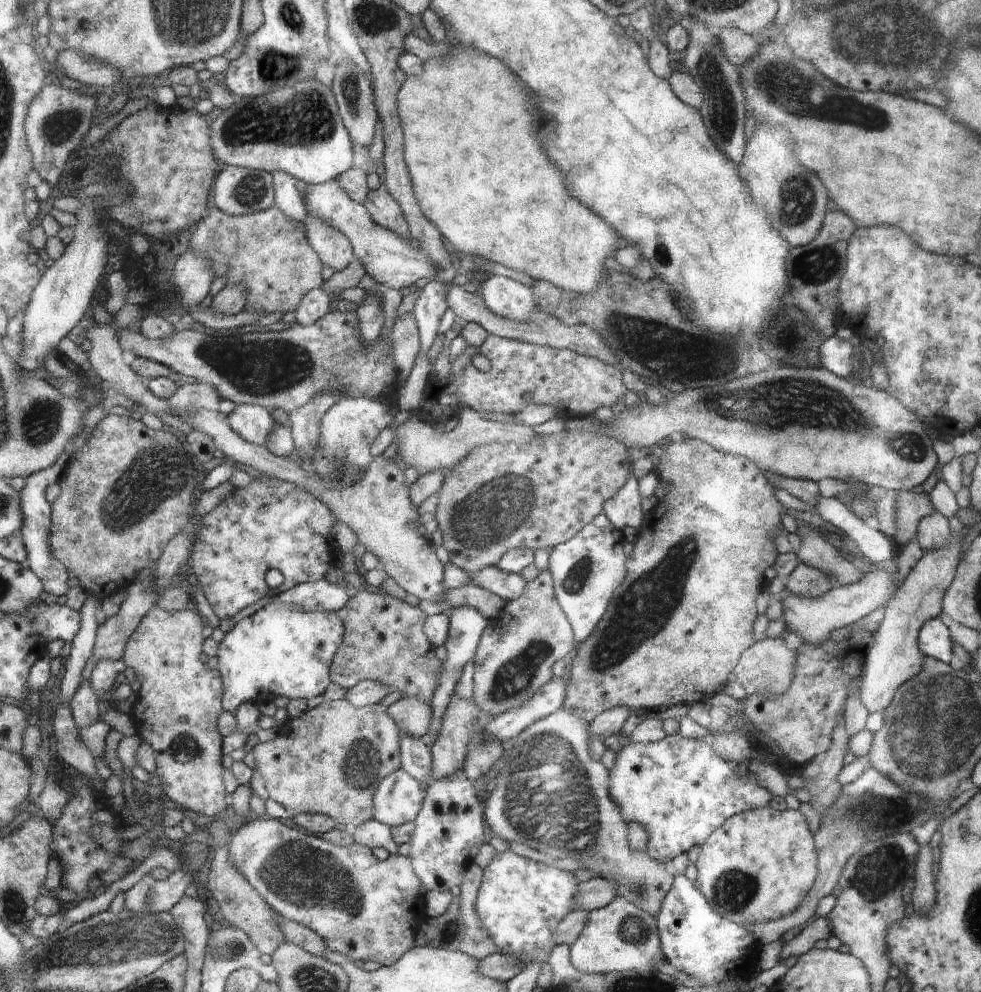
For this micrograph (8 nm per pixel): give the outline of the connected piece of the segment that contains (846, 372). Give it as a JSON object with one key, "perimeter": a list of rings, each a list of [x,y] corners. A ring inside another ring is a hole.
{"perimeter":[[[838,336],[828,337],[820,354],[822,354],[822,366],[832,374],[846,378],[854,372],[853,347],[846,340]]]}

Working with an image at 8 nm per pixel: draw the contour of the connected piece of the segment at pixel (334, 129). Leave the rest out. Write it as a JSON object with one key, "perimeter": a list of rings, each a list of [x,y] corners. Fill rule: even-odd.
{"perimeter":[[[316,79],[282,86],[258,98],[238,97],[234,106],[228,108],[228,112],[223,111],[213,122],[214,152],[217,159],[226,165],[270,172],[282,170],[307,185],[324,184],[354,166],[353,137],[346,130],[341,114],[338,114],[338,107],[331,86],[324,86]]]}

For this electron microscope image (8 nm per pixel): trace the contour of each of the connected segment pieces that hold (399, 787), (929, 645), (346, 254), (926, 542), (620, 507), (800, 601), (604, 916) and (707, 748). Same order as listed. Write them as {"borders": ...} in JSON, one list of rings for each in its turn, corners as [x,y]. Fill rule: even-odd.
{"borders":[[[[400,768],[390,773],[377,789],[373,818],[391,828],[397,827],[413,821],[423,804],[420,784],[409,771]]],[[[939,617],[925,623],[920,633],[920,648],[925,656],[950,663],[954,654],[953,644],[950,630]]],[[[309,212],[306,221],[306,234],[312,241],[313,249],[321,255],[322,262],[334,272],[344,270],[355,259],[350,240],[340,230],[334,230],[328,222],[310,217]]],[[[932,514],[922,518],[918,524],[915,540],[921,545],[924,552],[944,549],[949,542],[950,524],[942,514]]],[[[635,477],[629,478],[621,492],[616,497],[610,498],[604,506],[603,513],[618,529],[630,526],[632,531],[636,531],[642,524],[640,502],[642,502],[642,496],[638,494],[638,481]]],[[[882,565],[878,570],[862,577],[860,582],[850,586],[833,587],[828,593],[822,594],[820,598],[804,598],[796,596],[790,590],[783,590],[778,599],[782,604],[782,620],[786,624],[786,633],[794,633],[801,638],[802,642],[820,644],[824,640],[830,640],[840,629],[850,625],[870,612],[874,612],[880,606],[886,606],[897,594],[899,584],[895,582],[894,568]]],[[[619,896],[612,898],[610,904],[589,912],[584,930],[569,947],[572,966],[588,974],[653,970],[654,966],[661,966],[662,962],[666,962],[657,917],[642,910],[642,907],[636,906],[629,899]]],[[[680,734],[666,735],[660,742],[648,744],[628,740],[616,755],[616,764],[609,772],[610,796],[618,802],[626,824],[636,822],[646,830],[646,854],[658,862],[670,865],[674,856],[686,853],[692,846],[701,846],[714,830],[734,814],[770,806],[775,796],[756,782],[754,774],[744,772],[740,776],[736,772],[738,770],[733,760],[727,759],[716,748],[712,748],[712,744],[703,740],[688,740]]]]}

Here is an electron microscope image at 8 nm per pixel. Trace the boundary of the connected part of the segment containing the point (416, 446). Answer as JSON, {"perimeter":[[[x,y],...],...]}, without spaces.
{"perimeter":[[[466,406],[460,410],[459,421],[450,432],[438,432],[434,430],[431,421],[419,419],[417,416],[409,418],[396,428],[394,438],[398,439],[397,452],[402,456],[407,466],[414,466],[421,474],[440,470],[444,468],[447,473],[462,460],[466,458],[474,448],[484,446],[484,444],[528,444],[532,438],[536,438],[537,433],[531,426],[522,426],[512,422],[491,421],[483,418],[479,412]]]}

